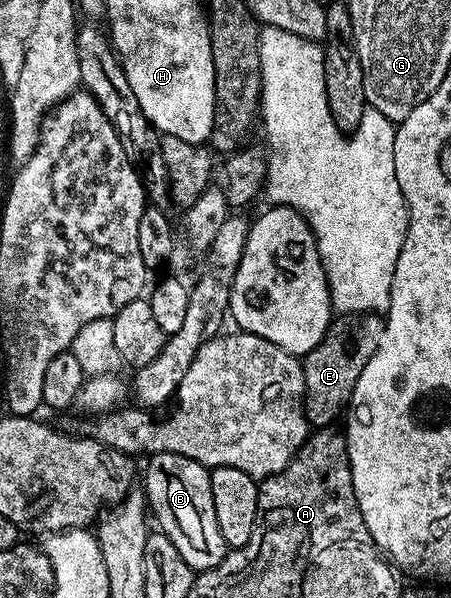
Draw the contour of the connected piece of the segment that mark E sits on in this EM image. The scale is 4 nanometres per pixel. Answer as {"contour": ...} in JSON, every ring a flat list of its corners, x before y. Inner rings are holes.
{"contour":[[374,311,339,315,332,318,320,343,308,355,302,356,305,377,303,408,312,428,330,427,342,411,344,414,357,385,357,377,361,377,361,369,369,365,369,357,373,357,381,345,384,322,384,316]]}

